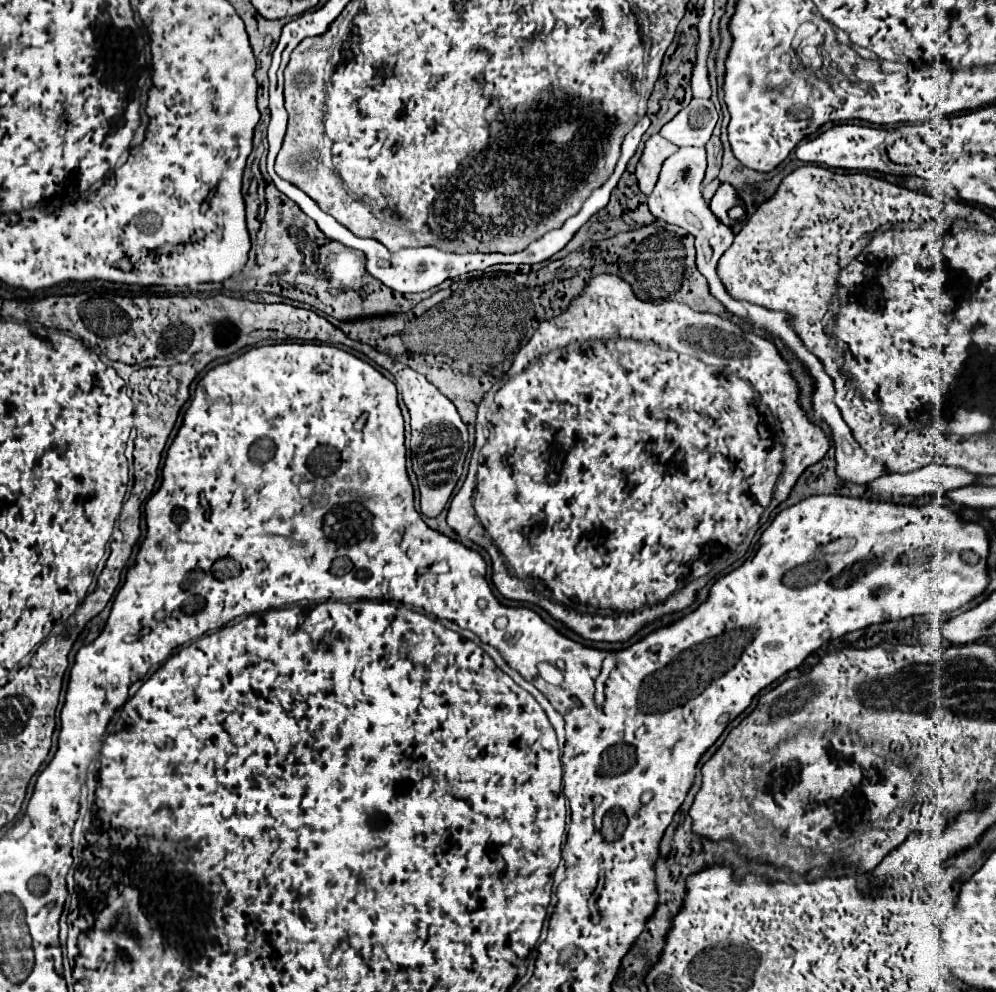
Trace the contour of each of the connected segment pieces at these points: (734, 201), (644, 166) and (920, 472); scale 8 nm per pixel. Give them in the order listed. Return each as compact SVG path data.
M722 183L722 185L718 187L718 191L716 191L716 195L712 197L710 205L712 205L714 215L716 215L722 223L734 225L734 221L728 217L728 211L730 211L732 207L736 207L736 205L744 205L744 201L740 199L740 195L736 193L736 189L734 189L732 185Z
M652 135L646 145L644 145L644 153L636 165L636 177L638 177L638 187L644 195L650 195L658 175L660 175L660 167L662 163L676 151L678 147L670 141L666 141L662 135Z
M926 465L910 473L888 473L872 481L870 487L878 493L898 495L898 497L918 497L918 495L946 495L948 491L978 483L978 475L968 473L958 467L946 465Z

